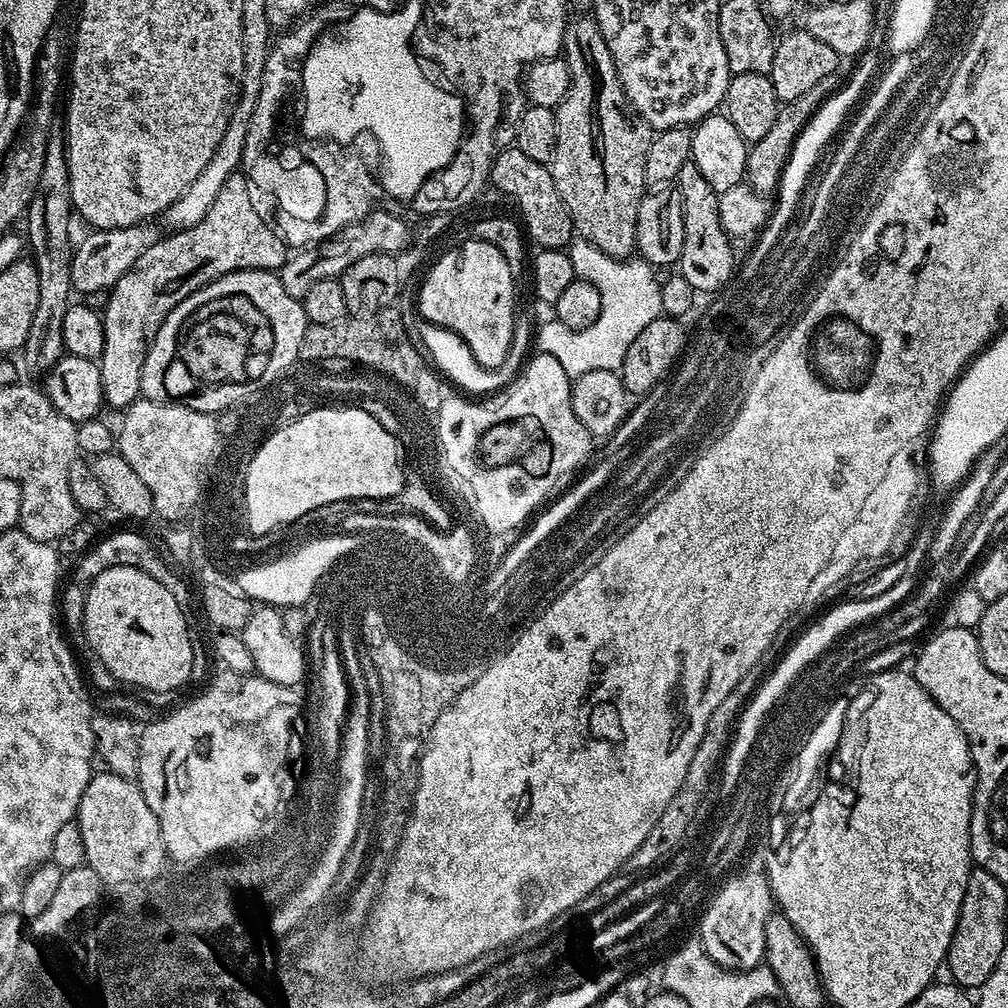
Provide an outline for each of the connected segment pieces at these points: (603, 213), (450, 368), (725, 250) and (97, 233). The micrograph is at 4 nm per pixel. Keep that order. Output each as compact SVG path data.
M580 14L569 19L564 27L562 56L568 65L569 82L567 94L554 109L558 126L558 142L550 165L554 186L558 186L558 194L570 214L573 229L583 239L608 256L631 257L636 252L636 219L640 199L646 191L646 150L650 150L653 129L628 101L610 46L606 46L606 38L602 38L602 30L598 30L591 15Z
M423 318L417 319L416 325L418 326L418 335L420 335L424 343L424 352L427 353L427 355L432 355L433 362L431 361L431 363L435 365L444 376L445 374L448 375L458 387L465 388L465 390L460 390L468 394L476 394L472 392L492 394L497 390L503 389L504 385L511 384L525 363L526 355L524 356L524 351L528 348L528 342L530 346L530 332L528 336L528 332L523 326L517 327L512 334L510 350L502 363L496 368L483 368L478 362L478 358L474 358L474 354L470 354L470 346L466 346L466 342L462 342L462 338L457 332L440 328L436 324L432 324Z
M691 162L682 166L675 183L680 189L684 219L684 241L678 272L697 293L719 293L732 280L738 264L738 258L736 260L732 253L733 241L726 234L726 230L722 230L722 222L718 218L719 195L710 186L710 182L702 178L702 170L698 170L698 166Z
M145 222L135 224L132 228L102 228L89 231L88 237L81 244L75 245L72 254L72 269L70 278L73 289L77 293L85 294L90 291L111 289L134 266L134 262L150 246L154 246L162 239L162 232L155 228L155 223Z

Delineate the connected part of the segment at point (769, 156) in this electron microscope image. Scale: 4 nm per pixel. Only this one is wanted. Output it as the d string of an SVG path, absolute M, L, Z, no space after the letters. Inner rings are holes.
M844 66L835 68L833 72L826 74L826 78L820 79L812 89L806 90L806 94L800 95L799 98L794 98L794 102L784 104L779 114L774 118L774 126L770 126L768 133L762 138L751 141L746 170L744 171L748 187L761 194L772 194L777 191L780 185L780 176L783 174L787 160L791 156L795 140L802 129L807 126L811 116L818 111L828 97L844 87L850 75L849 69L847 68L846 70L846 68Z

